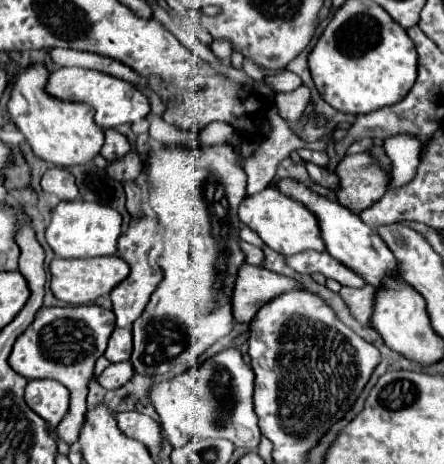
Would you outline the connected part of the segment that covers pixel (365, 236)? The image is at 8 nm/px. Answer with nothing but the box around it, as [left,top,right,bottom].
[271,179,397,289]

